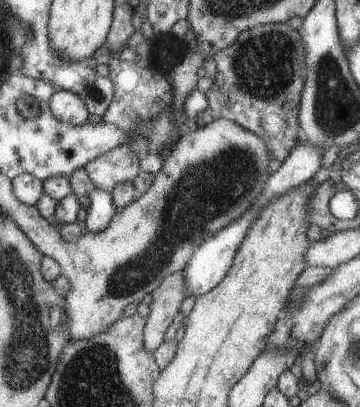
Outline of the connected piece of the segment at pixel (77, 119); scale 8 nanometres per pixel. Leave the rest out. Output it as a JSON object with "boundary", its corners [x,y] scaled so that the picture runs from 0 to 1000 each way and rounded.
{"boundary":[[[156,221],[133,251],[142,280],[167,297],[214,310],[239,300],[244,275],[228,241],[194,221]]]}

